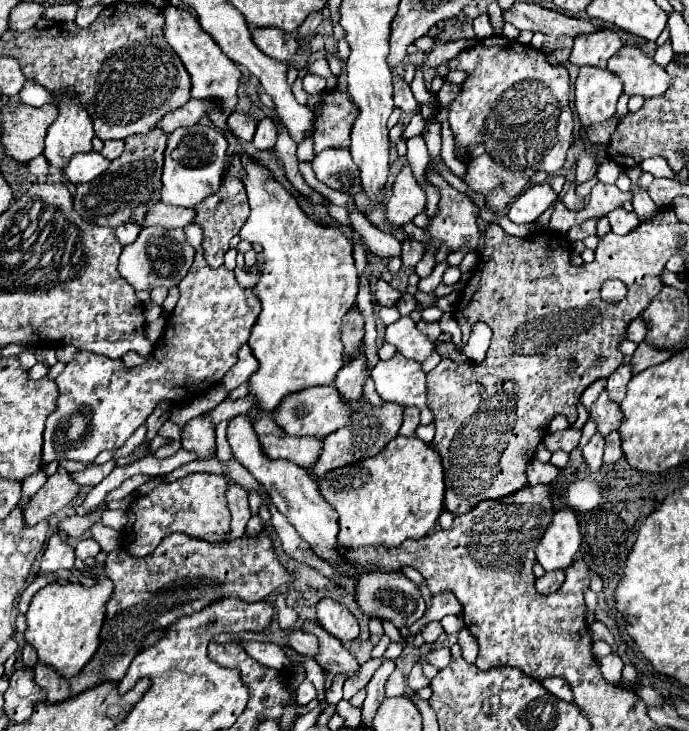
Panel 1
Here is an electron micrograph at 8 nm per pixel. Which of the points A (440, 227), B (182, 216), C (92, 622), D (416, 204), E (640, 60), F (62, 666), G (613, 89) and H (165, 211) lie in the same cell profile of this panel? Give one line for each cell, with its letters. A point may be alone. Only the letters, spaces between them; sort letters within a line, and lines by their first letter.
A
B H
C F
D
E
G

